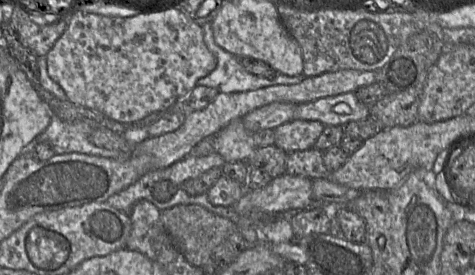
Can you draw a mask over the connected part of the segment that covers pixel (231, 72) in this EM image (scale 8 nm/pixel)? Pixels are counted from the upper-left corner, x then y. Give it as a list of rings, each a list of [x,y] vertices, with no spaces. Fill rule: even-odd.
[[[212,23],[202,25],[204,42],[217,58],[216,68],[198,80],[197,85],[216,88],[221,93],[247,92],[274,85],[300,83],[306,76],[287,76],[279,74],[273,79],[260,77],[248,72],[240,58],[221,48],[214,39]]]

